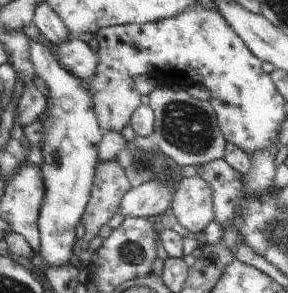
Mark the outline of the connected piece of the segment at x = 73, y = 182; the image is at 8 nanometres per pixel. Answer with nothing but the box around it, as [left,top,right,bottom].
[29,30,103,272]

